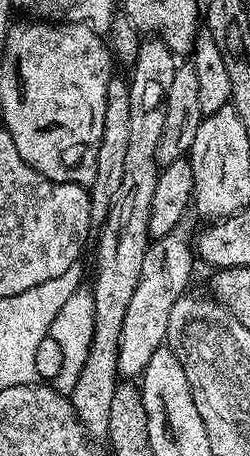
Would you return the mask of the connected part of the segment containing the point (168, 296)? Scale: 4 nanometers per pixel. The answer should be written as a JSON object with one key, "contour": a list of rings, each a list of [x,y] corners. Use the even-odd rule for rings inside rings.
{"contour":[[[182,221],[168,236],[155,238],[146,249],[144,265],[140,268],[140,280],[136,280],[136,292],[132,292],[132,300],[128,303],[128,312],[124,315],[124,328],[120,328],[120,344],[118,345],[118,372],[123,379],[137,379],[146,370],[148,360],[156,351],[163,349],[168,332],[168,316],[172,316],[172,304],[187,293],[190,277],[194,274],[196,254],[192,249],[189,221]]]}

